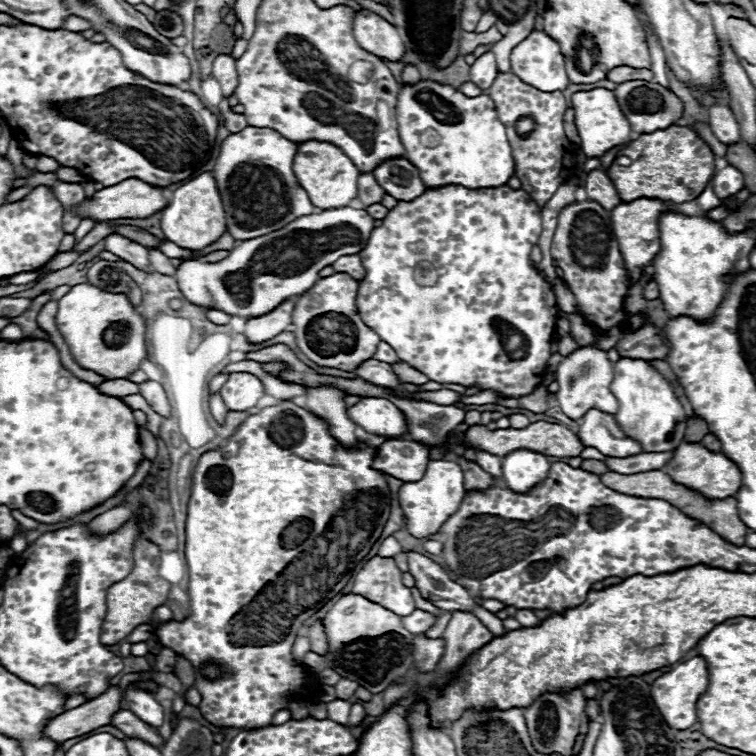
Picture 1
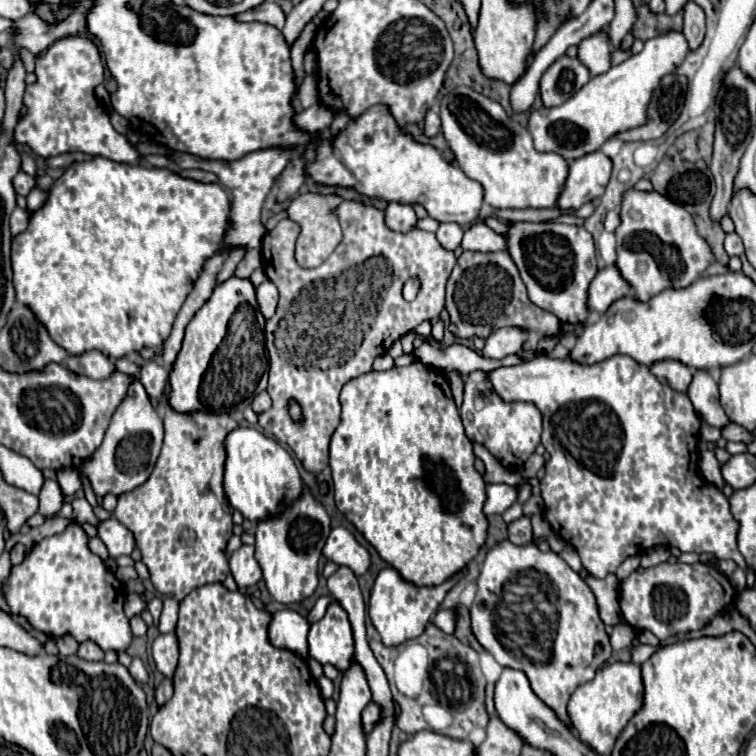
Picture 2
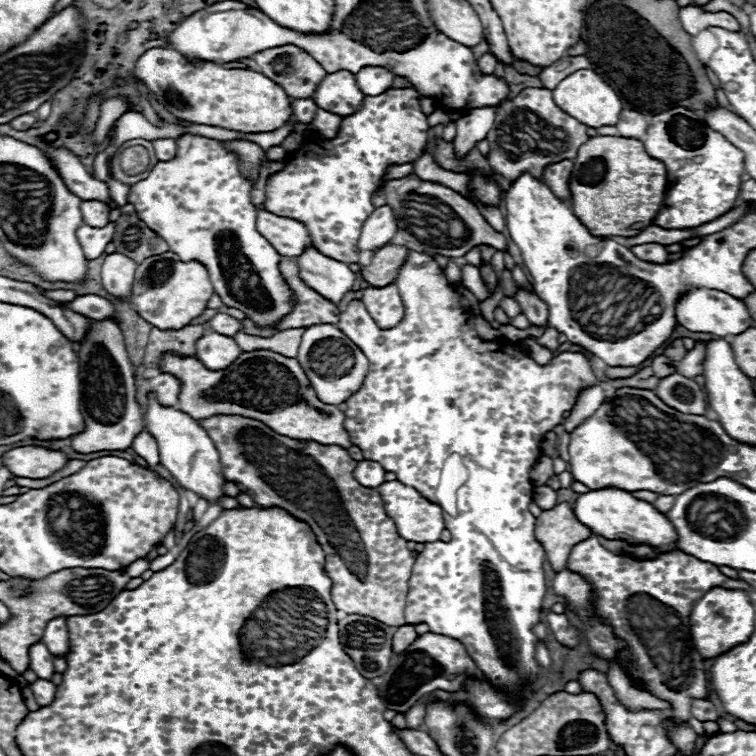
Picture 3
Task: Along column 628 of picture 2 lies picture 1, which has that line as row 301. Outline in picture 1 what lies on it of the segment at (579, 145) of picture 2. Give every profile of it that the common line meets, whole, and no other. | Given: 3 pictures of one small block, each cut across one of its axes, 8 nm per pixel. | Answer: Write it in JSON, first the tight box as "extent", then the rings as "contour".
{"extent":[56,284,146,380],"contour":[[[76,284],[70,288],[68,294],[64,294],[58,300],[58,312],[56,312],[56,326],[58,332],[62,334],[64,342],[70,348],[70,354],[74,360],[84,368],[92,370],[96,374],[102,374],[106,380],[116,380],[116,378],[126,378],[132,374],[140,360],[146,358],[146,346],[144,346],[144,320],[142,316],[134,310],[130,300],[124,294],[110,294],[104,292],[96,286],[90,284]]]}

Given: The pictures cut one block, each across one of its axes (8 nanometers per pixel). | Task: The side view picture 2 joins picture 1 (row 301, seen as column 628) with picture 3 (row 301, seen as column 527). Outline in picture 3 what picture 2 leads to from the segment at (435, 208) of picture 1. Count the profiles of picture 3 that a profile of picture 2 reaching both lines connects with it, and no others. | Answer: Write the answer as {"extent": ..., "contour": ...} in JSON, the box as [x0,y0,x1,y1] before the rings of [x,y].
{"extent":[362,284,404,328],"contour":[[[388,284],[384,288],[368,286],[366,290],[362,290],[362,294],[364,294],[362,302],[370,312],[370,316],[378,322],[378,326],[392,328],[402,320],[404,304],[396,284]]]}

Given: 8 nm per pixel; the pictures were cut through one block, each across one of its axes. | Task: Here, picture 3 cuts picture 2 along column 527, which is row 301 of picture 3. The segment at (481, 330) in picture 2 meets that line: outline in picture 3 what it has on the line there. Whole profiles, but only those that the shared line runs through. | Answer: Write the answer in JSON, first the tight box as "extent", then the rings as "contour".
{"extent":[276,260,338,330],"contour":[[[282,260],[280,272],[284,282],[294,294],[294,308],[286,314],[278,324],[276,330],[290,330],[290,328],[308,328],[316,324],[338,324],[338,306],[320,296],[316,290],[308,288],[298,276],[298,264],[294,260]]]}

